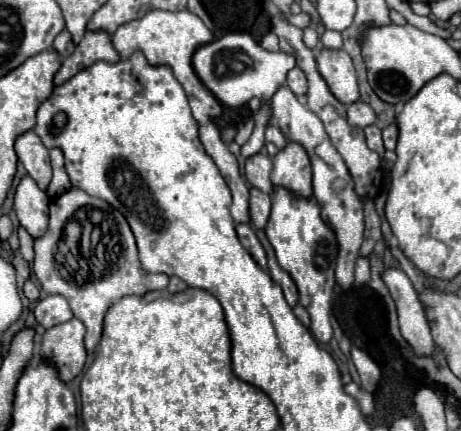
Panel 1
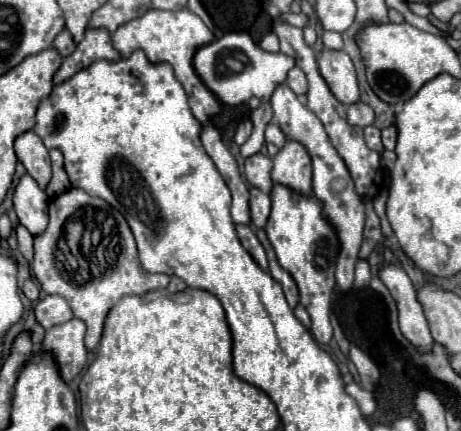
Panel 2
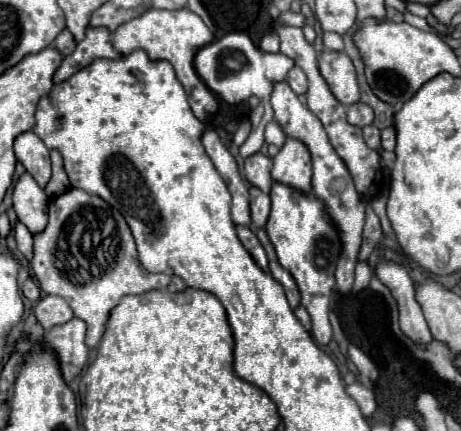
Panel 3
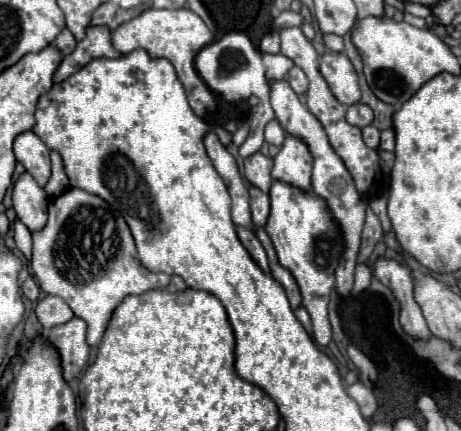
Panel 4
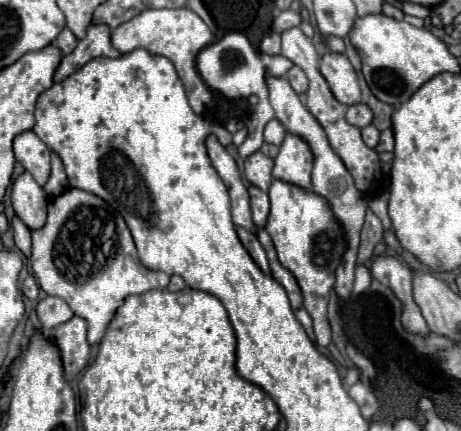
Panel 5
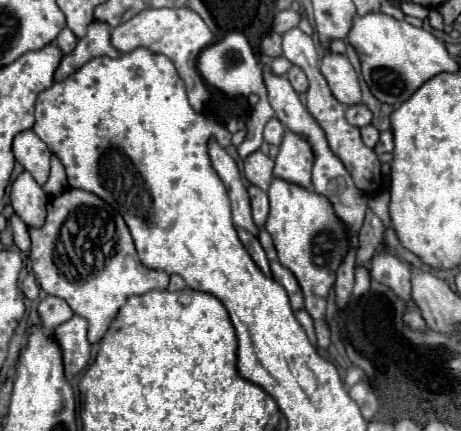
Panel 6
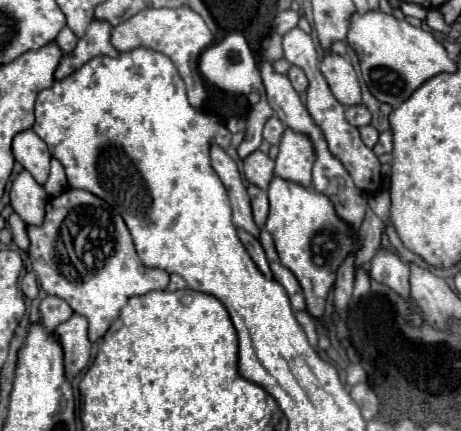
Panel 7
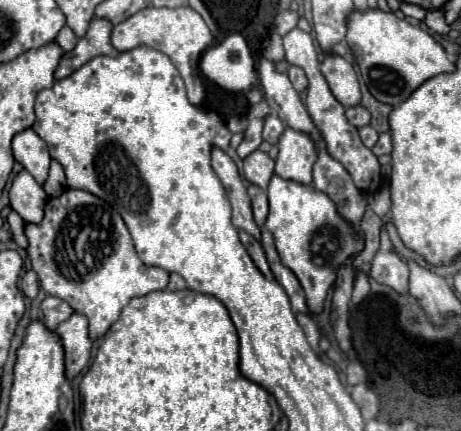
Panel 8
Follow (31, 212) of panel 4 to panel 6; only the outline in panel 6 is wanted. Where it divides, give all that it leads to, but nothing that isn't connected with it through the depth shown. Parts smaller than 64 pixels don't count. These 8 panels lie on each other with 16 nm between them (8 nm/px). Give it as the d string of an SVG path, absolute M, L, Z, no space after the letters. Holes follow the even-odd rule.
M22 172L14 180L10 200L14 212L24 220L28 228L40 228L44 224L48 196L42 186L38 186L36 180L30 176L30 172Z

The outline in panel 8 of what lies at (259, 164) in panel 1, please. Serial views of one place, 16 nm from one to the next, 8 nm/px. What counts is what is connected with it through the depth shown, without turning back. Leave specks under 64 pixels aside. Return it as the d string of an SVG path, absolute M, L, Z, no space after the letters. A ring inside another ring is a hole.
M256 150L248 158L244 158L244 176L248 182L266 190L272 174L274 174L274 160L262 150Z

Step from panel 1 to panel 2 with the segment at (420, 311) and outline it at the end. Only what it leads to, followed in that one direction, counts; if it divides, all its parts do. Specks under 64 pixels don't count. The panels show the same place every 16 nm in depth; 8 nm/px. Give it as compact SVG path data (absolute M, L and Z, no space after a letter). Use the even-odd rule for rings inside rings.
M384 266L380 270L380 280L386 284L392 298L396 300L400 330L404 338L408 338L408 342L418 352L432 352L434 340L426 322L422 304L418 302L416 290L408 274L400 266Z

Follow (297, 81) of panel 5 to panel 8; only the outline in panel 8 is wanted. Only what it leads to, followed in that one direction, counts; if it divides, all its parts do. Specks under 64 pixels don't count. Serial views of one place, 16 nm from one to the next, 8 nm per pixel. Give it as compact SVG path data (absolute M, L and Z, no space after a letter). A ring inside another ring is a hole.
M290 66L290 68L288 68L288 78L290 78L292 86L294 86L298 92L304 92L304 90L308 88L308 78L306 78L306 74L304 74L302 68Z

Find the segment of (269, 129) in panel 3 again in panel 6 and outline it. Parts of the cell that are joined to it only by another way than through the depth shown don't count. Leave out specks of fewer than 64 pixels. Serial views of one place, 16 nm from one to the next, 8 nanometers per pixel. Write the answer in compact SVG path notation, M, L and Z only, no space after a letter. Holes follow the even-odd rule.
M272 118L268 124L266 124L266 128L264 128L264 140L268 142L268 144L280 144L282 142L282 138L284 138L284 126L280 124L280 120L278 118Z

